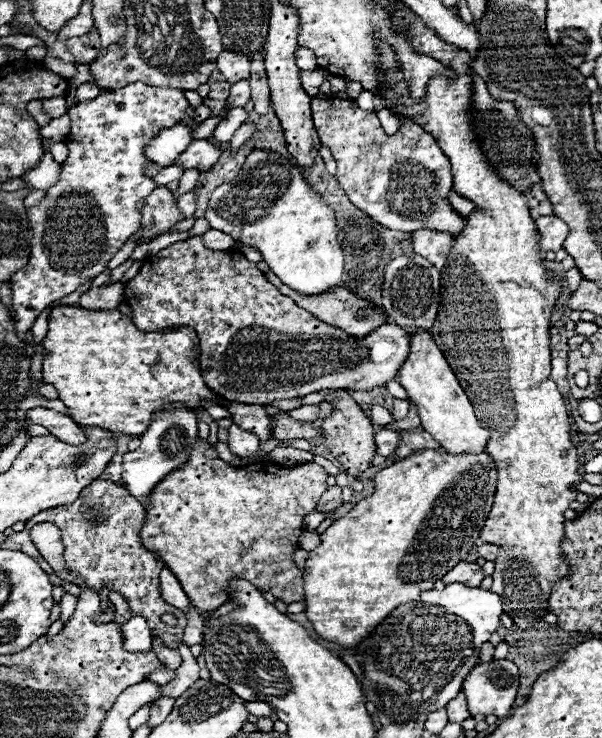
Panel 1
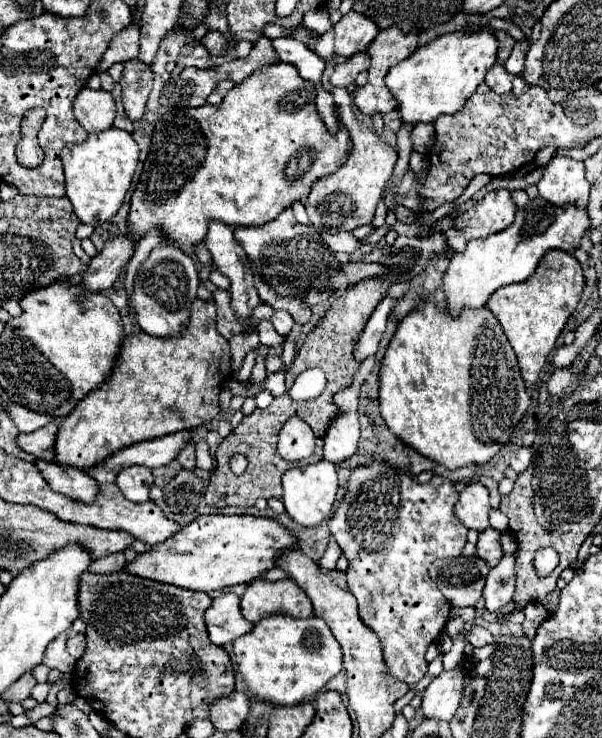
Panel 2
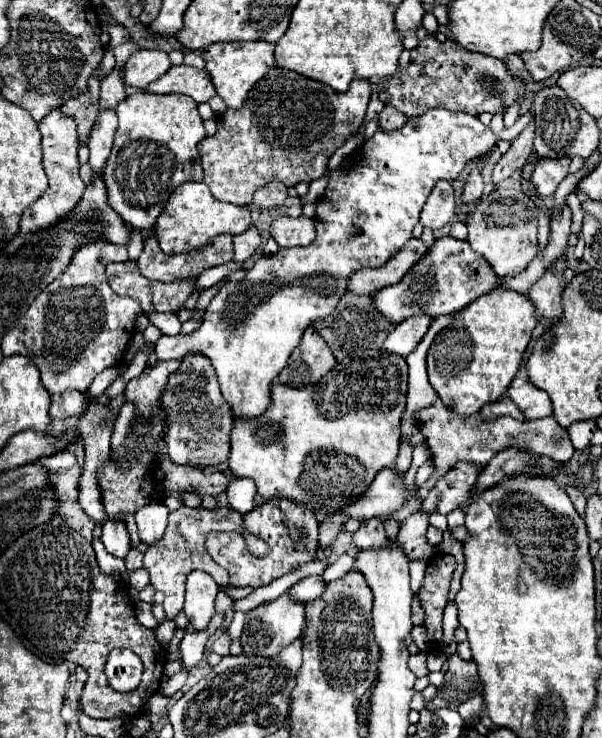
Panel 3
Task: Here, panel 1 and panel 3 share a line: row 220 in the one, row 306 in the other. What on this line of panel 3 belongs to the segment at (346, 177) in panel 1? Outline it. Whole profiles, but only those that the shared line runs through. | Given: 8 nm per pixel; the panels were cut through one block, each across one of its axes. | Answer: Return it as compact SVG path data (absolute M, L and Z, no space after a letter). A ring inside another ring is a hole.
M446 236L438 238L434 246L430 246L430 252L396 286L378 290L374 294L374 304L394 324L416 314L430 314L436 318L462 310L484 292L492 292L498 284L500 278L494 274L488 260L474 252L468 242Z

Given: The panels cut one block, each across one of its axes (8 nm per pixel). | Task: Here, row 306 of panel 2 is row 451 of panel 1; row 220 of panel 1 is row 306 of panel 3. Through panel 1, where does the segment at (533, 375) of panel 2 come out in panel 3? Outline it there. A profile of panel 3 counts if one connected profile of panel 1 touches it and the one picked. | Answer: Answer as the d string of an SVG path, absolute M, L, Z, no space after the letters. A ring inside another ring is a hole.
M492 290L482 294L464 310L456 312L452 324L444 328L428 350L428 376L438 396L454 406L456 414L472 416L488 402L500 400L514 380L532 330L536 326L530 298L512 290Z

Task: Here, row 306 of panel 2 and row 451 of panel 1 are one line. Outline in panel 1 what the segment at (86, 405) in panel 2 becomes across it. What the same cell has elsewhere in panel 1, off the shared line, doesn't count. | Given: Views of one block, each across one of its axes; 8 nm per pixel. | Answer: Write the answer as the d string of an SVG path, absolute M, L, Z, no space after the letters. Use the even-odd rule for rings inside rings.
M198 438L188 462L176 472L170 472L160 484L156 484L156 490L150 492L146 500L146 520L140 530L140 542L144 548L162 558L166 568L182 584L192 606L196 606L200 612L216 610L226 602L226 586L234 576L256 584L256 588L262 592L272 592L286 604L298 602L304 596L302 572L294 566L292 558L298 550L298 538L304 532L304 516L316 508L316 502L328 488L326 478L328 474L324 468L314 462L298 466L256 462L234 468L218 458L208 440Z

